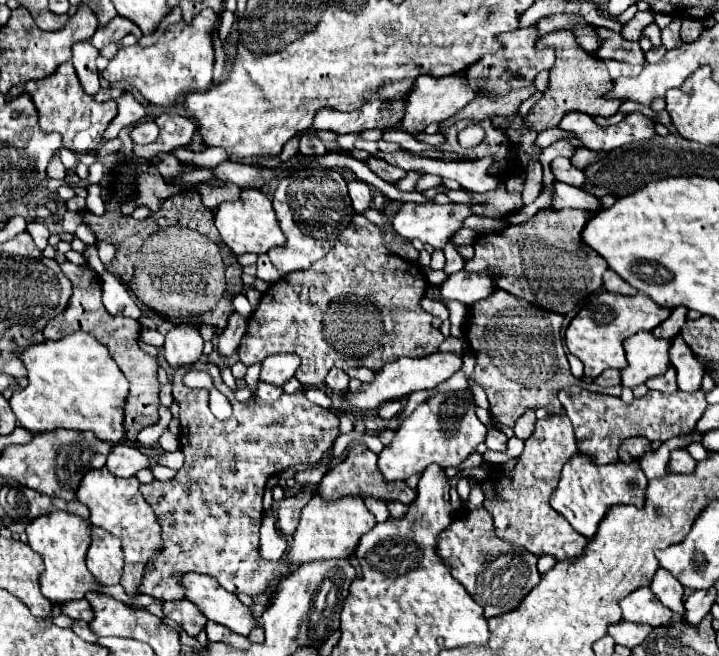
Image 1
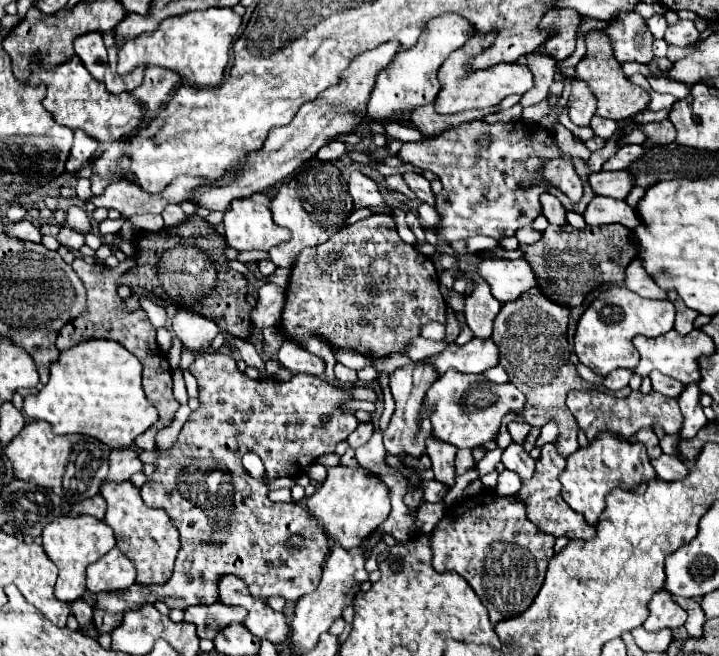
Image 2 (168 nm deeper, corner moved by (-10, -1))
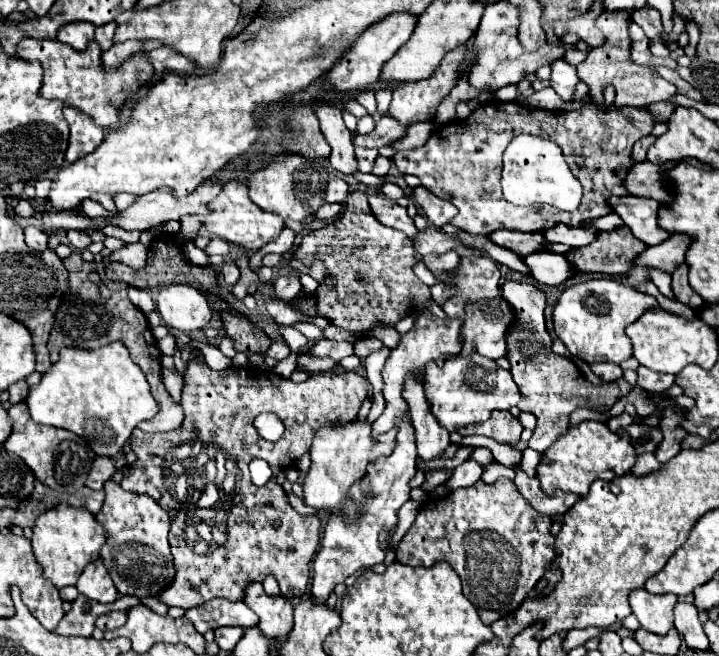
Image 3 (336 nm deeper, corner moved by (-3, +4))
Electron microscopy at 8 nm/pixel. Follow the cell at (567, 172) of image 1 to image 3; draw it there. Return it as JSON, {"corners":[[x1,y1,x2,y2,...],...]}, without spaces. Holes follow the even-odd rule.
{"corners":[[640,162,634,168,628,170,624,188,628,194,636,198,654,198,664,200,664,174,660,174,660,168,652,162]]}

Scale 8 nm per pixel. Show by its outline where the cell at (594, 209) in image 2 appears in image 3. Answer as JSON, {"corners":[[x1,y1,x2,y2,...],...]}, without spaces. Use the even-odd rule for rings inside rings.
{"corners":[[610,196,606,204,614,210,614,214,622,218,622,222,632,230,632,234,644,244,652,246,670,236,664,234,664,230,656,230,656,216,660,202,634,196]]}

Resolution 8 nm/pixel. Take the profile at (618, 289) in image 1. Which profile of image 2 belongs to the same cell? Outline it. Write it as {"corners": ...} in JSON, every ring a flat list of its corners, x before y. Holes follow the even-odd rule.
{"corners":[[633,259,631,265,627,267,625,285,627,285,627,289,631,289,633,293,639,293,641,297,667,299,667,291,659,289,659,285,643,271,643,263,639,263,639,259]]}

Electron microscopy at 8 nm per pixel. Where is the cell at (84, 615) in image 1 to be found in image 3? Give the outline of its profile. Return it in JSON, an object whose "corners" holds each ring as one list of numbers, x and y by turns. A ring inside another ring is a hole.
{"corners":[[110,612,110,614,98,616,96,626,106,632,106,630,116,630,116,628,120,628,124,622,126,622,126,612]]}

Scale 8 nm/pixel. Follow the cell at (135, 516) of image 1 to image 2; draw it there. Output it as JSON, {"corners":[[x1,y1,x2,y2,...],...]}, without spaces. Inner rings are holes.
{"corners":[[131,481,103,483,101,495,107,501,107,513,103,521,115,531,119,551,123,551,123,555,127,555,127,559,133,561,137,571,135,583,143,587,165,583,173,573,173,563,181,547,179,531,171,523,169,515,163,509,147,507,139,495,139,489]]}

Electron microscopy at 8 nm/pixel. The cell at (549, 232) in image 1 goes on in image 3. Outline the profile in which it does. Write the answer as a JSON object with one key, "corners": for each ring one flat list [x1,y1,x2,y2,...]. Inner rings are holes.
{"corners":[[624,226,610,232,598,232,588,246,572,248,564,256,578,274,600,272,622,276,628,272,628,266,632,266,632,258,640,254,644,246,646,244,634,238,632,232]]}

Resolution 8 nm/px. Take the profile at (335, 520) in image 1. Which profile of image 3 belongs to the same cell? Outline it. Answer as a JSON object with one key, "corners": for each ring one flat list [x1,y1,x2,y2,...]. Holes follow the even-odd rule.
{"corners":[[366,420,362,422,350,422,350,424,336,424,336,426,324,426,320,428,320,434,316,434,312,450,310,450,310,472,304,480,304,502,306,506,312,506,316,510,326,510,328,514,340,514,346,522,346,526,356,524,362,518,362,504,356,500,350,500,350,488,352,484,360,482,368,474,368,464,372,464,378,456,390,454,396,438,396,430,390,430,380,436,380,444,374,446,370,440,370,424]]}

